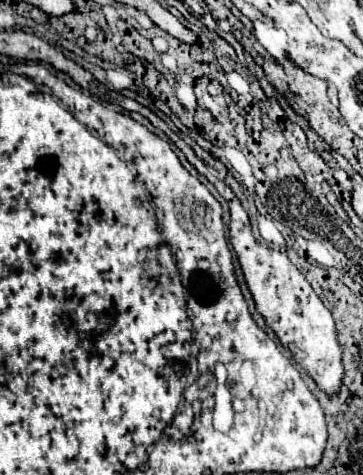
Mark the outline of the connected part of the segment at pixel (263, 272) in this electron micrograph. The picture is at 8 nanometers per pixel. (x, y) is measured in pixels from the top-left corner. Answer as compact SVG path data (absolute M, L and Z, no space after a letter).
M119 95L117 97L117 105L121 105L123 109L127 111L137 111L139 115L147 117L151 121L151 125L159 131L163 131L181 151L183 155L187 157L187 161L201 173L209 179L211 185L215 185L215 189L219 191L219 195L223 199L227 199L229 203L229 209L231 209L231 223L229 223L229 235L231 235L231 245L237 253L237 259L239 259L239 265L243 269L243 275L245 275L245 281L247 281L247 287L249 287L249 293L253 295L255 299L255 307L257 311L263 315L265 319L265 325L269 329L273 329L273 333L277 335L277 339L281 341L281 345L285 349L289 349L293 353L293 359L315 379L315 383L319 385L321 391L325 391L327 394L338 393L344 377L344 368L341 365L341 347L337 343L337 337L335 337L335 323L333 323L333 317L331 317L331 311L321 303L321 299L317 297L317 293L311 289L311 285L305 281L303 273L287 259L287 255L279 253L279 251L273 251L269 247L263 247L259 245L255 239L253 239L253 233L251 233L251 225L249 225L249 217L245 213L245 209L241 207L239 199L235 197L235 193L229 189L229 185L225 185L221 179L217 179L211 169L193 153L193 149L177 135L173 133L165 121L161 121L157 115L153 115L147 107L139 105L137 101L129 99L129 97L123 97Z

